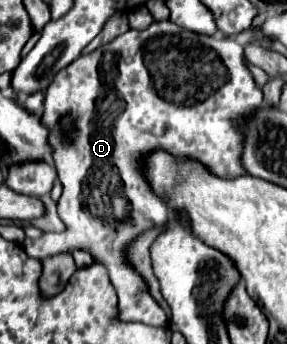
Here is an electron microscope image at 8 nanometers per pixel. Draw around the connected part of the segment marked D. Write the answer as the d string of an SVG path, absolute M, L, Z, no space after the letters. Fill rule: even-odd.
M162 20L152 22L142 32L128 30L94 52L80 56L74 64L70 64L70 68L64 68L58 76L54 76L50 88L46 90L42 112L42 124L50 128L54 166L60 182L64 184L64 192L58 200L58 214L68 230L62 234L46 232L38 240L24 240L24 250L28 252L30 248L30 256L38 260L60 252L72 252L76 248L88 250L108 268L110 280L120 294L118 320L166 326L168 318L164 310L148 294L148 288L138 272L124 260L124 248L128 242L140 232L152 228L154 222L166 224L170 212L166 198L150 188L150 182L144 176L144 160L150 152L164 150L176 158L200 162L218 178L232 180L246 176L248 172L242 168L242 120L250 118L258 108L262 108L262 90L254 84L246 68L242 46L232 38L192 34L178 28L170 20ZM70 132L76 132L76 136L66 142Z

